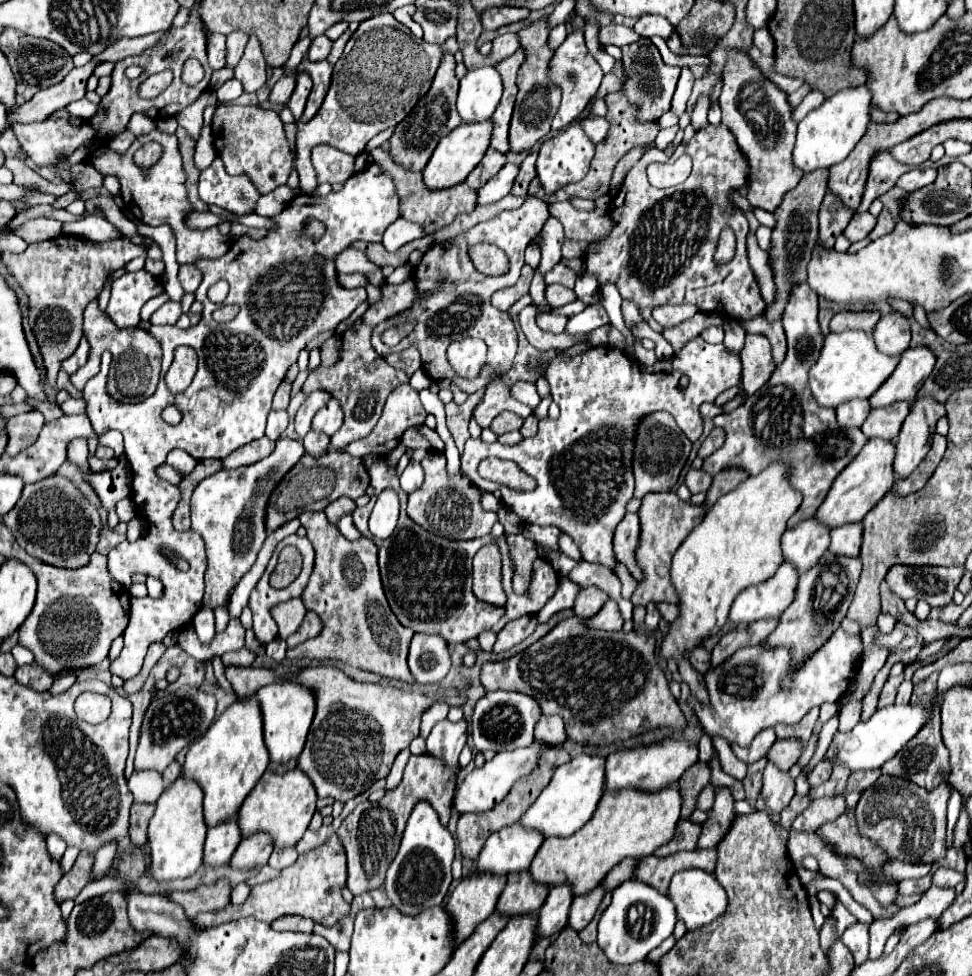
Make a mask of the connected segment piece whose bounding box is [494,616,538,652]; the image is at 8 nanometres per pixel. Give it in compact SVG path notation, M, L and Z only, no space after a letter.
M522 616L522 618L510 622L498 634L498 640L494 644L494 652L504 652L504 650L510 650L512 646L520 644L522 640L526 640L534 632L536 626L538 626L536 616Z

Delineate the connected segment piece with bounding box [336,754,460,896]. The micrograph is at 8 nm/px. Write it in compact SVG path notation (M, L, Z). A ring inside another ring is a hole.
M430 754L410 756L408 766L404 770L404 778L398 788L384 794L376 804L368 804L368 802L358 804L354 812L348 814L348 818L342 822L336 834L342 840L348 856L348 888L354 896L380 888L384 884L384 874L392 864L392 858L396 856L400 838L404 834L404 826L408 822L408 814L412 812L412 806L416 802L422 800L430 802L438 812L440 822L448 826L458 772L460 768L450 770L450 766L444 766L444 762L438 762ZM370 810L388 810L388 812L370 812Z

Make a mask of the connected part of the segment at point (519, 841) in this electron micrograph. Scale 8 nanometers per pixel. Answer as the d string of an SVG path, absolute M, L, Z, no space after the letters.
M520 822L504 826L500 832L494 832L486 840L476 860L478 864L476 870L492 874L510 874L528 870L542 842L544 838L540 838L536 830L524 830Z

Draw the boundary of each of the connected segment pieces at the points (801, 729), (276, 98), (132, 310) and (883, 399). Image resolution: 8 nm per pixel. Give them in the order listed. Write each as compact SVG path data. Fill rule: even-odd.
M812 708L804 718L802 722L798 722L793 725L777 724L775 726L775 734L778 740L796 738L808 742L812 736L812 730L816 726L816 720L818 720L818 710Z
M282 76L276 86L272 88L270 92L270 102L272 104L286 104L294 92L294 86L296 86L296 76Z
M146 270L128 272L114 282L104 314L114 322L116 328L136 328L140 324L140 310L144 302L162 292L164 284L160 278L148 274Z
M926 346L908 348L900 356L900 364L896 366L894 374L870 398L870 406L882 408L900 400L912 402L918 390L922 388L924 380L930 376L934 364L936 364L936 356L932 356L932 350L928 350Z

